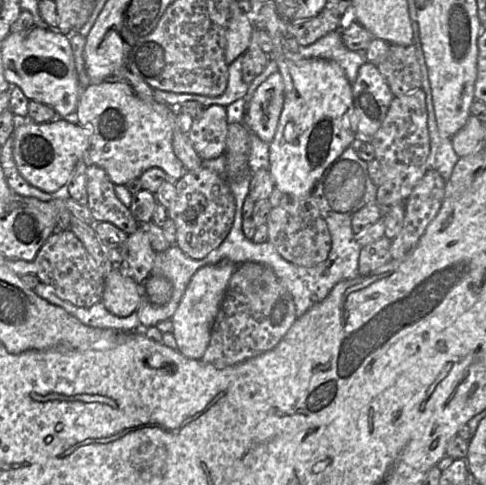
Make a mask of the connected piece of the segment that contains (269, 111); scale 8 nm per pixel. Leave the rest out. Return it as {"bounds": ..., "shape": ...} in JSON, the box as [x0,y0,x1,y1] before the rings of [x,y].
{"bounds":[243,72,284,144],"shape":[[[275,72],[262,82],[246,104],[243,123],[263,142],[270,144],[275,136],[284,106],[284,81]]]}

